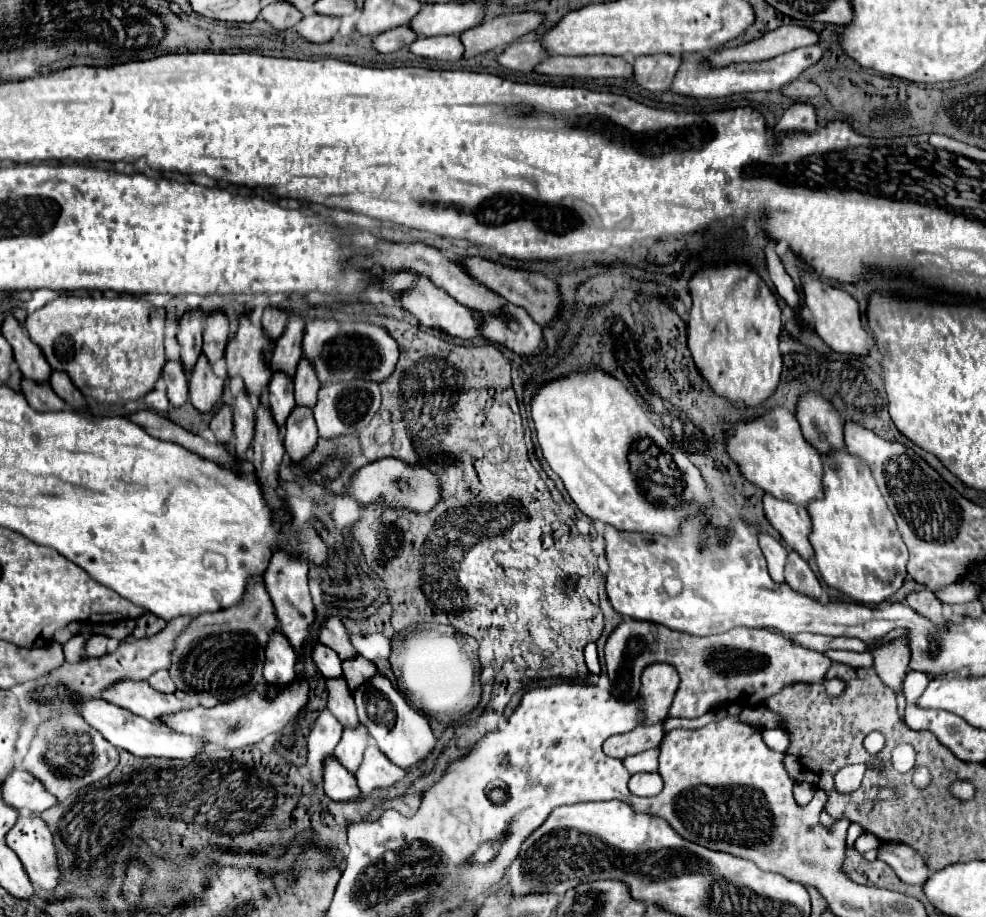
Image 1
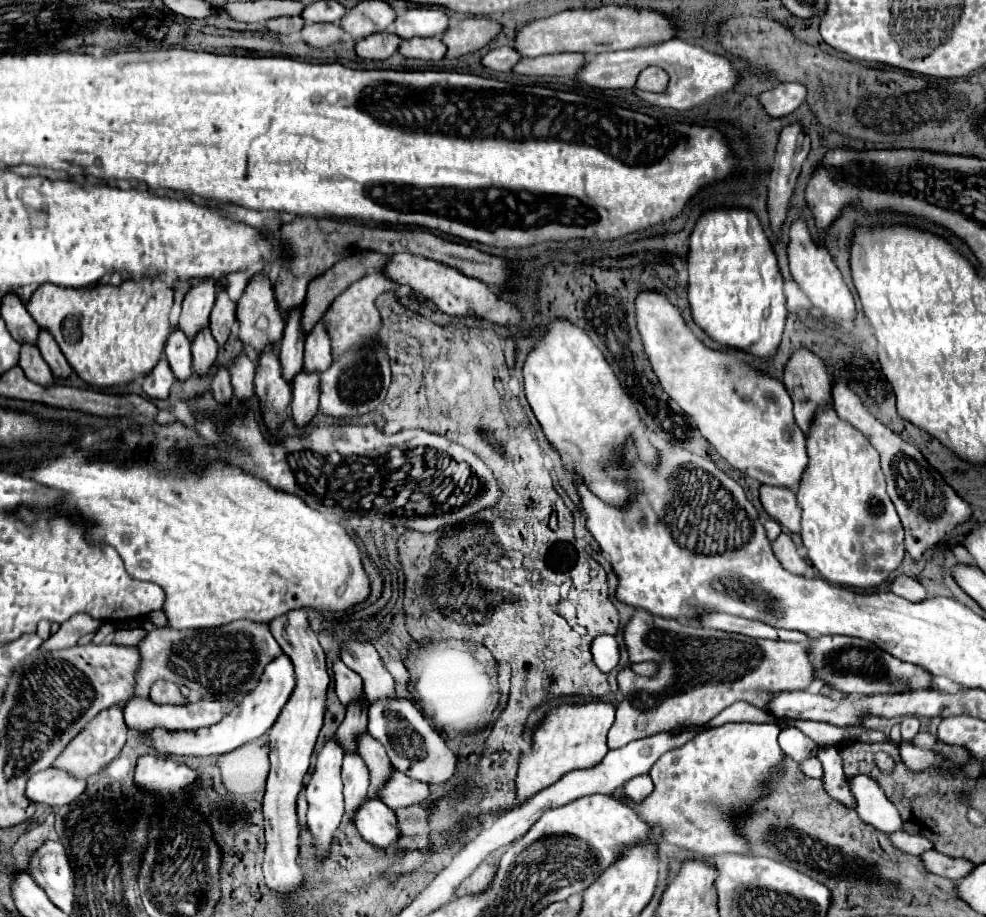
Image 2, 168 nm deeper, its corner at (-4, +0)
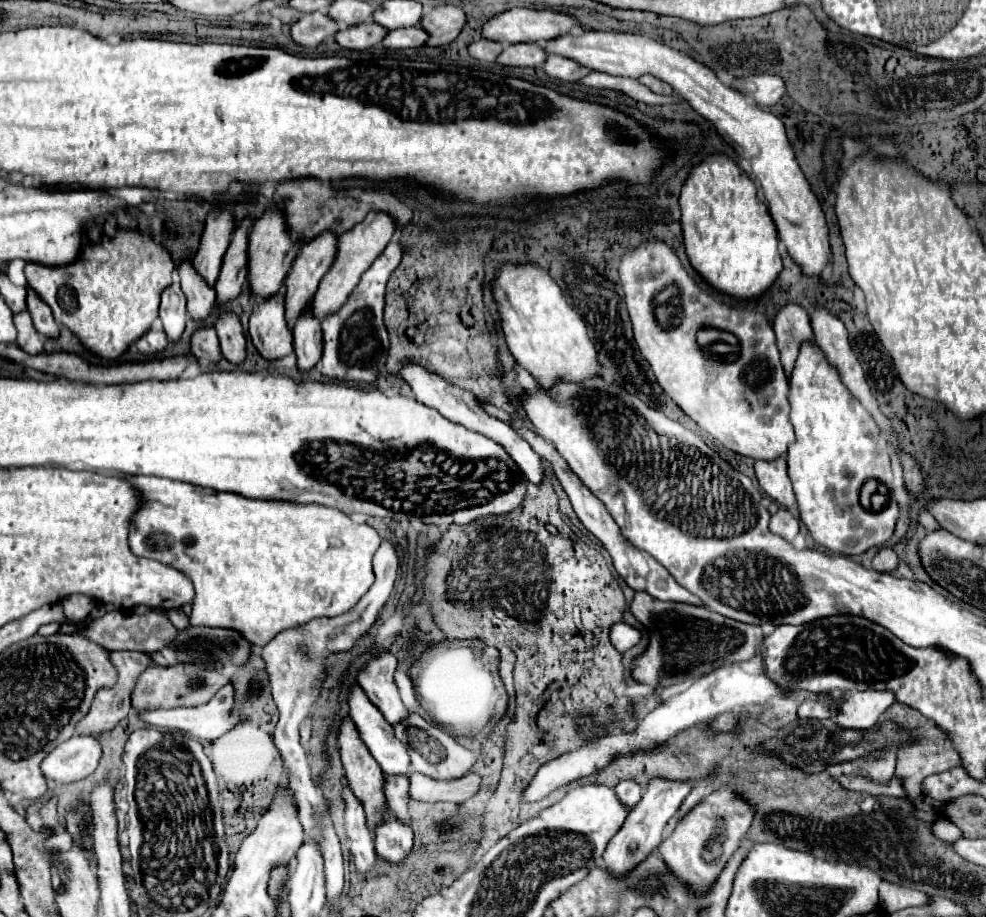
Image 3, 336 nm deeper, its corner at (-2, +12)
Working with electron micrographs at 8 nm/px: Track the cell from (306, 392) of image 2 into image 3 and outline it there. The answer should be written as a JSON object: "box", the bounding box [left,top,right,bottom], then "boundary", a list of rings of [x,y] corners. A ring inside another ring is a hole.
{"box":[293,308,323,372],"boundary":[[[311,308],[293,326],[293,348],[297,354],[297,368],[309,372],[317,366],[323,352],[323,332],[321,322],[311,316]]]}

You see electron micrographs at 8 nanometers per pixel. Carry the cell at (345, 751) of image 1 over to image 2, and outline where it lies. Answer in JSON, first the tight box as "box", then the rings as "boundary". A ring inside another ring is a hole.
{"box":[343,754,369,822],"boundary":[[[347,754],[343,758],[343,796],[345,796],[345,814],[349,822],[353,822],[355,812],[361,804],[367,802],[367,786],[369,786],[369,770],[365,762],[357,754]]]}

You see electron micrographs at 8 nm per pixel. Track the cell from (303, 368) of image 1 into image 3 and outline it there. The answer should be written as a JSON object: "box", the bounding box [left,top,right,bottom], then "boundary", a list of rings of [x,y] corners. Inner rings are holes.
{"box":[311,212,395,320],"boundary":[[[371,212],[361,224],[357,224],[351,232],[345,232],[339,238],[335,262],[329,268],[329,272],[323,276],[323,280],[319,282],[319,288],[315,292],[315,300],[311,306],[311,312],[317,320],[323,320],[323,318],[339,312],[339,308],[347,302],[349,294],[355,290],[361,274],[373,264],[373,260],[383,252],[383,248],[387,246],[387,242],[393,236],[395,236],[395,224],[391,224],[391,218],[383,212],[379,212],[379,214]]]}

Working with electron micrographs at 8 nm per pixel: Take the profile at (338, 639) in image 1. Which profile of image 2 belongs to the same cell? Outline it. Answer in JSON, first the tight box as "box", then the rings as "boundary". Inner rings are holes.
{"box":[341,640,395,702],"boundary":[[[351,640],[343,646],[341,660],[363,678],[363,692],[369,702],[381,700],[381,696],[395,696],[395,680],[375,646]]]}

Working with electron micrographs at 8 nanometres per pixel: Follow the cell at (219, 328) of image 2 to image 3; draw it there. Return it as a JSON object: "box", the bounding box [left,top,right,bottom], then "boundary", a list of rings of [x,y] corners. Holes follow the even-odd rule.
{"box":[215,220,251,306],"boundary":[[[245,220],[233,234],[231,244],[227,248],[221,274],[215,284],[217,304],[223,306],[229,300],[235,300],[241,294],[241,288],[247,280],[247,234],[251,222]]]}

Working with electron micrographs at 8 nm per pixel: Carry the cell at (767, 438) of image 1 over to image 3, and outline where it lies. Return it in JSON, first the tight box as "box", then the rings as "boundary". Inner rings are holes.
{"box":[619,240,795,462],"boundary":[[[659,240],[645,242],[639,248],[627,252],[621,260],[619,276],[625,290],[625,304],[633,324],[635,342],[643,358],[651,364],[657,382],[677,402],[677,406],[689,418],[693,418],[701,430],[741,456],[765,462],[785,458],[789,444],[795,442],[795,434],[789,422],[789,380],[779,362],[775,334],[767,320],[759,312],[755,312],[753,306],[735,304],[731,298],[703,284],[703,280],[689,276],[675,252]],[[703,328],[731,332],[739,340],[739,352],[717,356],[703,352],[697,344],[697,332]]]}

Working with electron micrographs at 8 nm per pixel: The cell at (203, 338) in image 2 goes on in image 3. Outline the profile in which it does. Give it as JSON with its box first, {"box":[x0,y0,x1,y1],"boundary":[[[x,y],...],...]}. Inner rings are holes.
{"box":[179,262,215,322],"boundary":[[[183,262],[179,268],[181,276],[181,290],[187,296],[187,312],[195,322],[209,318],[215,308],[215,290],[207,288],[199,276],[195,276],[195,268],[191,262]]]}

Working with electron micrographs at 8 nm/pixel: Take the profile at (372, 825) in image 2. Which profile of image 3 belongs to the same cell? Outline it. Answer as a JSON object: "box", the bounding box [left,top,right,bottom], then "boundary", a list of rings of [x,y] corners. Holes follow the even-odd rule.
{"box":[373,810,413,862],"boundary":[[[385,810],[381,822],[373,830],[375,836],[375,852],[387,862],[399,862],[411,852],[413,832],[411,828],[395,816],[393,810]]]}

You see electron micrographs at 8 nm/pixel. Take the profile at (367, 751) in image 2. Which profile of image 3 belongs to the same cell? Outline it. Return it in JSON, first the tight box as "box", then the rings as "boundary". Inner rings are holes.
{"box":[383,774,409,824],"boundary":[[[385,774],[385,784],[383,784],[383,794],[387,800],[387,806],[401,818],[405,824],[409,824],[407,816],[407,776],[405,774]]]}

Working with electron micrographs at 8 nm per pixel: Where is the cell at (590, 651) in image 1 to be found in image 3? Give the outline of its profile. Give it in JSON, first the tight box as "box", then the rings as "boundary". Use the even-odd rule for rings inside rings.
{"box":[609,622,641,654],"boundary":[[[617,622],[617,624],[613,624],[611,630],[609,630],[609,640],[611,640],[613,648],[615,648],[617,652],[621,652],[621,654],[623,654],[625,650],[633,648],[633,646],[639,642],[639,636],[641,636],[639,630],[627,626],[625,622]]]}

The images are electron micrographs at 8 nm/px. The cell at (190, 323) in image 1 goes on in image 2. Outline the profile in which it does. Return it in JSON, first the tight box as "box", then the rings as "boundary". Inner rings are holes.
{"box":[179,280,217,338],"boundary":[[[197,280],[195,286],[185,294],[179,326],[189,338],[193,338],[201,328],[209,324],[209,314],[215,304],[215,290],[217,280]]]}

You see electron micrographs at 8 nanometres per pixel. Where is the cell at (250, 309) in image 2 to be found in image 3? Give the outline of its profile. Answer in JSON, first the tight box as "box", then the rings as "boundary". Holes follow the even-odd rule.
{"box":[247,206,299,300],"boundary":[[[271,206],[251,228],[249,234],[249,248],[247,248],[247,256],[249,256],[249,276],[247,276],[247,284],[253,296],[259,296],[263,300],[275,296],[281,292],[283,280],[289,274],[291,266],[293,266],[293,258],[297,256],[299,244],[295,244],[291,240],[291,236],[287,236],[287,232],[283,232],[283,216],[279,216],[279,208]]]}

